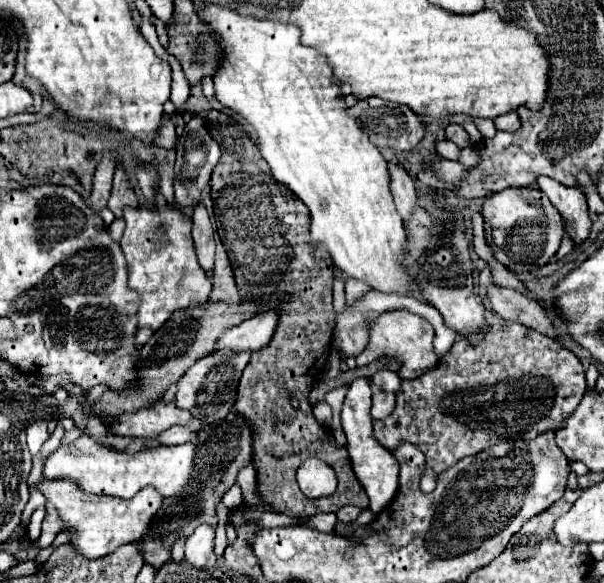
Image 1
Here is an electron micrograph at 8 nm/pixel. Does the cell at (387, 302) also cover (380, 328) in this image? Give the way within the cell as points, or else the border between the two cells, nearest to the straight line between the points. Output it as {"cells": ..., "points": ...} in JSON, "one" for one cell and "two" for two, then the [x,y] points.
{"cells":"two","points":[[356,358],[365,350],[369,342],[370,322],[375,321],[384,312],[405,310],[424,317],[433,325],[435,332],[434,350],[439,359]]}

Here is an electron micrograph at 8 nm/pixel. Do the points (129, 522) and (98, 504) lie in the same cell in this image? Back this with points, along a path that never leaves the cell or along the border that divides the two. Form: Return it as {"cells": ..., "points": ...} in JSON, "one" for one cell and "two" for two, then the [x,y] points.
{"cells":"one","points":[[124,521]]}

